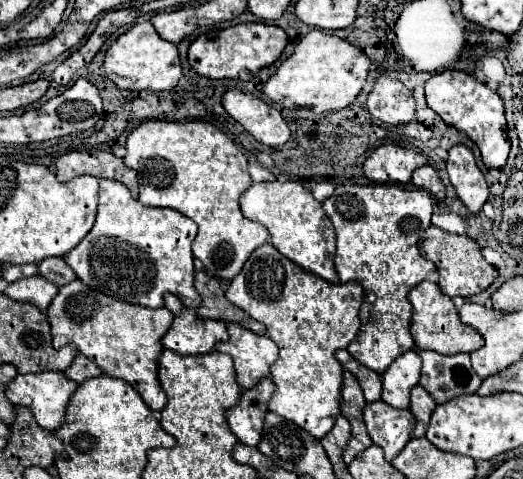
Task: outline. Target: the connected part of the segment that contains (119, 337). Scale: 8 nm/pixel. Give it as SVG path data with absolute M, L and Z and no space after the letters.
M73 280L59 288L59 294L49 304L47 320L51 324L55 350L69 342L75 344L83 356L103 370L103 374L131 384L151 410L165 408L167 396L157 380L157 356L163 352L161 336L165 336L173 320L173 314L165 306L153 310L125 304L91 290L81 280Z

